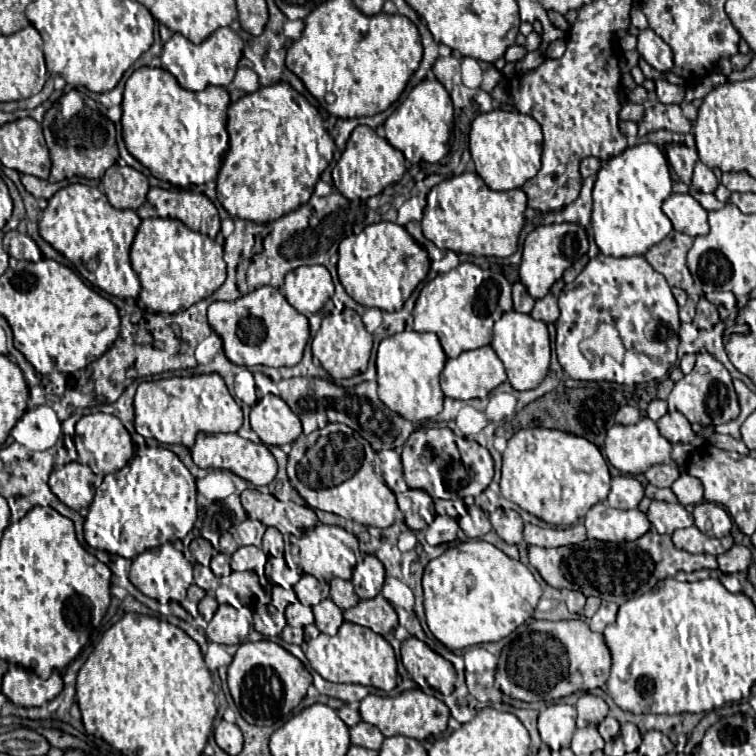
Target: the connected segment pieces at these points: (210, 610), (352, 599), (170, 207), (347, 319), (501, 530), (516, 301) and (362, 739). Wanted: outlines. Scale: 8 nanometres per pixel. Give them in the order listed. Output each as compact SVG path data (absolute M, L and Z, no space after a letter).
M205 595L201 601L199 601L199 613L202 616L197 618L197 622L199 626L203 629L206 629L207 622L213 615L215 615L215 611L217 611L217 607L219 607L219 603L217 603L217 599L213 597L213 595Z
M331 579L331 601L339 607L339 609L351 609L359 603L359 597L353 591L351 581L345 579Z
M153 187L147 201L137 211L141 219L145 217L171 217L183 221L189 229L199 231L211 239L219 233L219 213L217 207L201 193L191 191L167 191Z
M355 311L325 315L323 323L321 323L321 329L313 337L311 345L313 357L317 357L321 361L323 369L335 381L353 377L357 373L363 373L367 369L367 363L369 363L371 347L373 347L373 337L371 337L371 333L365 331L365 327L361 323L361 317Z
M495 509L491 513L491 525L497 531L497 535L509 543L509 545L521 545L523 543L523 519L513 509Z
M523 283L513 285L513 309L519 313L531 313L535 299L527 293Z
M365 721L353 725L349 729L349 735L351 735L353 745L361 745L361 747L367 747L367 749L379 749L383 739L385 739L375 725L369 725Z

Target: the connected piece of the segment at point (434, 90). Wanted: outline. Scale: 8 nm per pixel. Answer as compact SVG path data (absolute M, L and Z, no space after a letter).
M421 81L405 101L389 115L385 121L385 137L387 141L399 149L407 161L411 163L437 163L441 161L451 147L451 127L453 127L453 103L447 89L437 81Z

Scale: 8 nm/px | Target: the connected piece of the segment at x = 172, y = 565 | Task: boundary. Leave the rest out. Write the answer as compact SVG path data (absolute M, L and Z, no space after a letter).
M165 543L157 549L147 549L145 553L137 555L133 559L133 565L131 565L131 571L129 571L129 581L143 595L157 599L161 605L169 605L169 603L175 603L175 601L181 603L187 595L189 585L193 583L193 567L179 549L175 549L171 543Z

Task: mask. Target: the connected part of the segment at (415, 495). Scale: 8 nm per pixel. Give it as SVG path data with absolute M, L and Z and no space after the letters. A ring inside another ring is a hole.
M409 489L406 492L397 494L397 504L403 513L404 522L413 531L427 529L427 526L435 519L433 499L423 490ZM430 514L433 518L430 518Z

